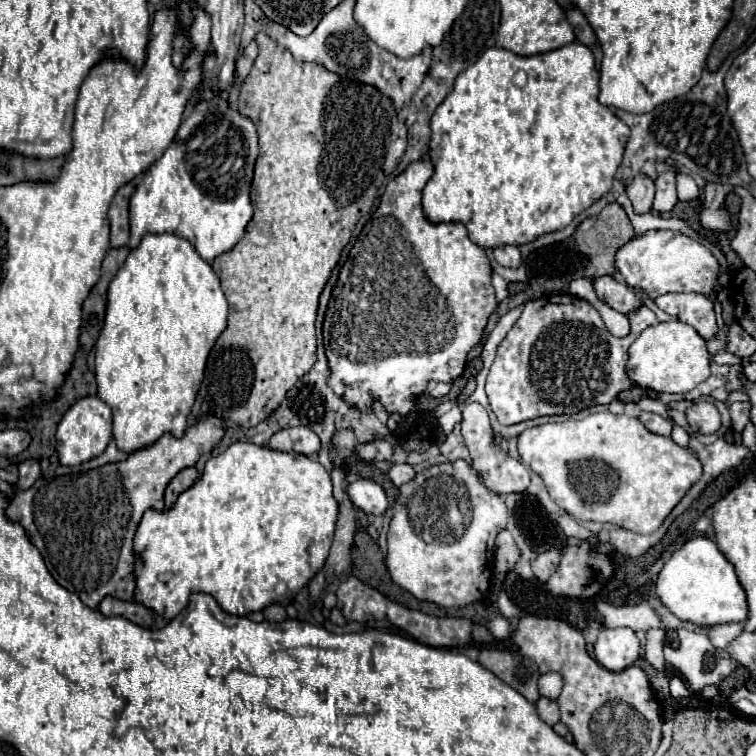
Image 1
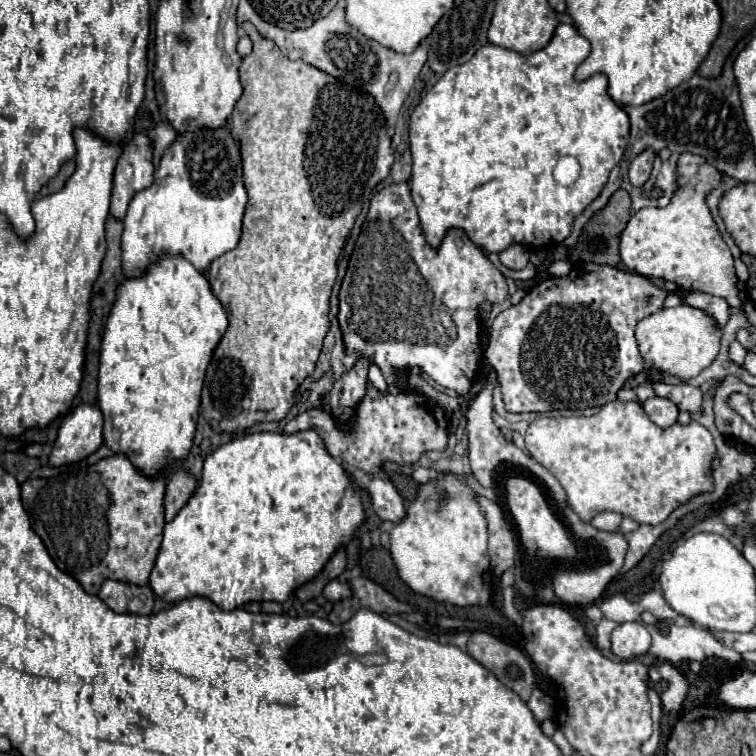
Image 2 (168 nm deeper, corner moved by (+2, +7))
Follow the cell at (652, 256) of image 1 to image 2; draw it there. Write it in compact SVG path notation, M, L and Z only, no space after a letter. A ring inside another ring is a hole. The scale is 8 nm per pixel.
M684 153L678 159L678 177L680 191L668 207L644 207L630 217L620 237L622 263L632 273L672 281L680 289L710 293L726 299L730 307L742 309L744 303L740 301L736 289L738 279L734 273L732 253L704 201L704 195L712 187L720 185L722 175L714 167L708 167L708 163L704 163L698 155Z

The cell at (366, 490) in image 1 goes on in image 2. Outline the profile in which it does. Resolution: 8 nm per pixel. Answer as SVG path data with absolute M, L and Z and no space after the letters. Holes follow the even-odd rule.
M372 477L366 485L364 491L368 493L372 501L372 509L382 521L400 521L404 517L404 503L396 487L388 479Z

